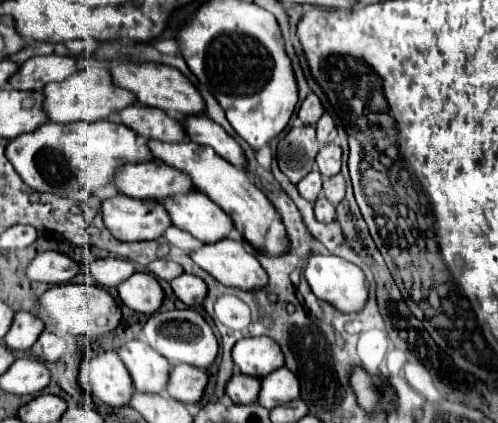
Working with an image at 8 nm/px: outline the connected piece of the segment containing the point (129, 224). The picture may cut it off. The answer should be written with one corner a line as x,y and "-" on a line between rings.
116,195
100,203
100,215
106,229
118,241
152,241
158,239
172,223
158,201
132,199

